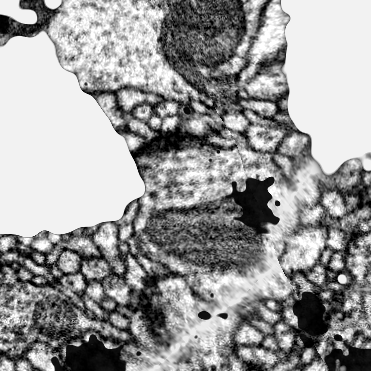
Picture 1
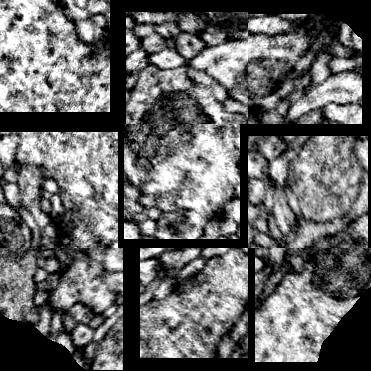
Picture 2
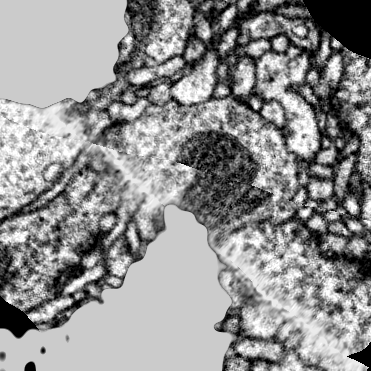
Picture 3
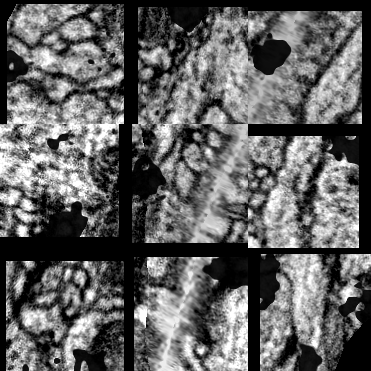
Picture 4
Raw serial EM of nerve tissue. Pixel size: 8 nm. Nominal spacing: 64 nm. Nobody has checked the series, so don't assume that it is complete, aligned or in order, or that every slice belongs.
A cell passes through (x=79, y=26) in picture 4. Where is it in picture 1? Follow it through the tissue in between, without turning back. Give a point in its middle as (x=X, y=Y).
(x=44, y=359)

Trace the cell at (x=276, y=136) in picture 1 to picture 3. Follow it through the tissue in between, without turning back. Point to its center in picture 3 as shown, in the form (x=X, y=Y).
(x=198, y=85)

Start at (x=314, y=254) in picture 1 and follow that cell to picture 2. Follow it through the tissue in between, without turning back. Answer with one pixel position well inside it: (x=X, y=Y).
(x=260, y=72)

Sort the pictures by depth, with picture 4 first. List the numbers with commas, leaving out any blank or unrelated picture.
4, 2, 3, 1

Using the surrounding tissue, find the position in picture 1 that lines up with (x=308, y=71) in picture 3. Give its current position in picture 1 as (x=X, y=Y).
(x=356, y=202)

